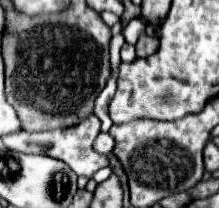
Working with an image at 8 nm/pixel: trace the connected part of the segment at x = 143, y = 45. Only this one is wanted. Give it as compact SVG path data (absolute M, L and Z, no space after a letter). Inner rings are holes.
M141 34L141 36L139 36L137 56L149 56L149 54L153 54L153 52L157 50L157 44L159 44L159 40L155 40L155 38L147 36L147 34Z

